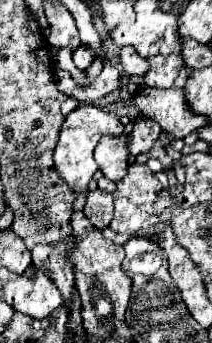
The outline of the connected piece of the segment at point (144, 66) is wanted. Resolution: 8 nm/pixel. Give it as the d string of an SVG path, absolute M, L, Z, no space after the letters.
M121 47L121 65L129 75L145 75L149 71L149 61L135 47Z

